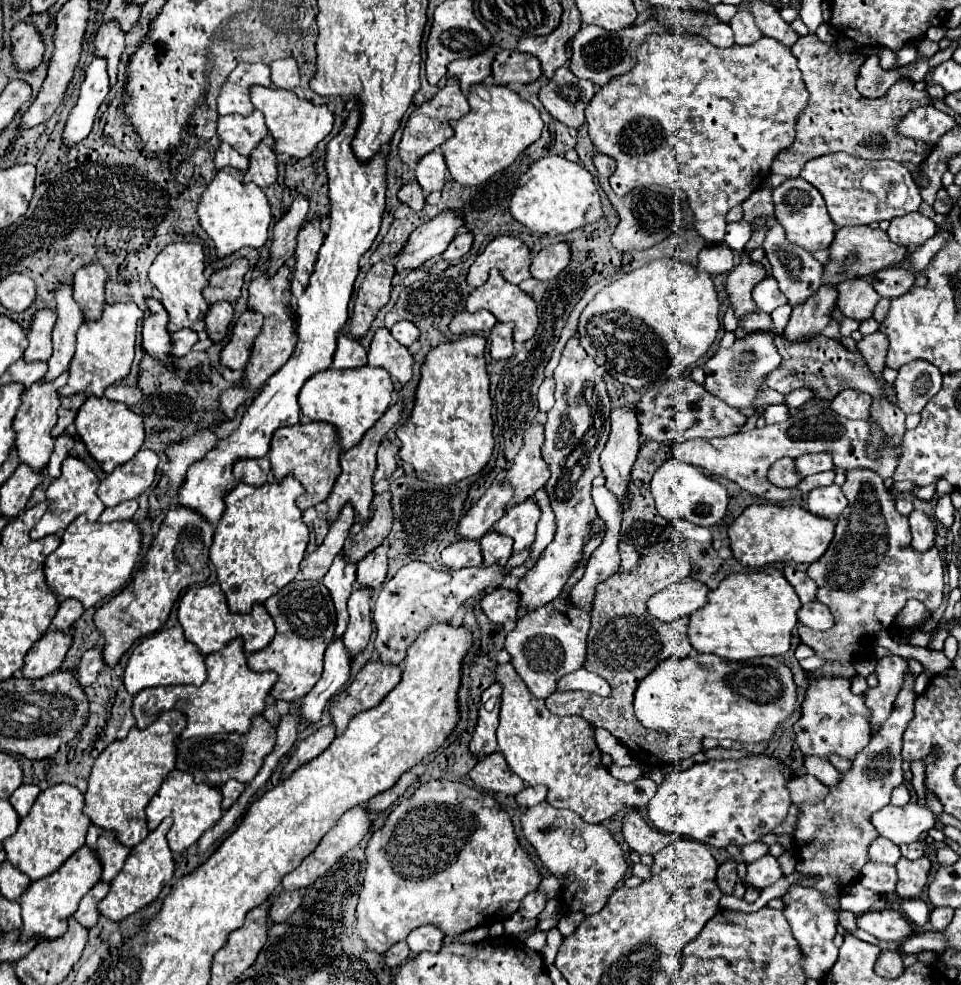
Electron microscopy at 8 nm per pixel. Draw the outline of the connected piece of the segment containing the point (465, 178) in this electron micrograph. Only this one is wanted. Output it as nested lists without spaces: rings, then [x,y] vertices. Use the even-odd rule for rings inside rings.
[[[473,85],[467,97],[471,107],[469,113],[451,123],[453,137],[441,145],[449,173],[453,181],[461,185],[485,183],[497,171],[509,167],[521,151],[541,137],[543,131],[543,119],[539,117],[539,111],[515,91],[505,85],[483,85],[483,89],[489,91],[489,99],[485,101],[477,95],[477,87],[481,85]]]

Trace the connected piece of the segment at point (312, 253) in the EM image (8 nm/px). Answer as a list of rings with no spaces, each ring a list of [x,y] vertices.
[[[319,219],[315,221],[307,221],[299,235],[297,235],[297,249],[295,249],[295,257],[297,257],[297,263],[295,263],[295,271],[293,271],[293,277],[305,287],[309,283],[309,277],[313,273],[313,265],[317,261],[317,251],[323,243],[323,231],[319,227]]]

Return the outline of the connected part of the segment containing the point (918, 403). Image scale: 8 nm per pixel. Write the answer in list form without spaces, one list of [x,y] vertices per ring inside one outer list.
[[[911,361],[899,369],[895,379],[895,401],[903,413],[921,413],[933,395],[941,389],[941,371],[927,361]]]

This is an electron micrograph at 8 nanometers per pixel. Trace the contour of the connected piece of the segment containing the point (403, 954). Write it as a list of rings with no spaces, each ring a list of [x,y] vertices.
[[[401,941],[401,943],[393,945],[393,947],[385,953],[385,963],[387,963],[391,969],[393,969],[393,967],[399,967],[403,961],[409,959],[409,955],[411,955],[411,951],[409,951],[407,943]]]

